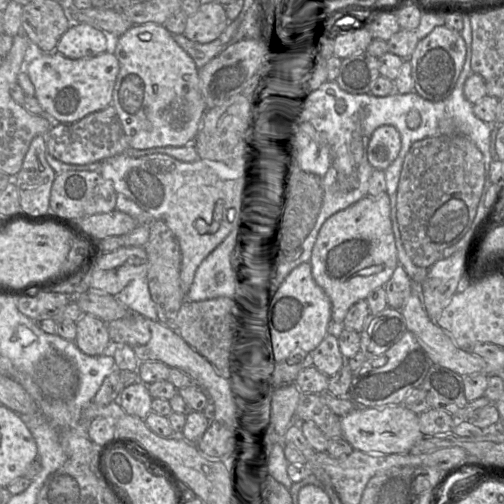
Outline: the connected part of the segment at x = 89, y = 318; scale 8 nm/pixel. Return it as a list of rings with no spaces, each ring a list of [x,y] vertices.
[[[90,314],[76,322],[76,346],[86,355],[99,356],[109,351],[111,339],[107,323]]]

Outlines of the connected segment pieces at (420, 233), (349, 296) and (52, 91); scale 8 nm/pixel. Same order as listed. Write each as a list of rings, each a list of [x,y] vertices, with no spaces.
[[[465,135],[431,136],[411,145],[399,177],[396,216],[403,247],[416,266],[428,269],[444,259],[444,250],[467,233],[476,215],[484,183],[483,154]]]
[[[387,193],[366,195],[326,219],[318,232],[309,263],[313,279],[330,299],[332,329],[341,328],[349,308],[366,299],[374,289],[384,287],[398,265]]]
[[[53,51],[34,58],[28,64],[27,74],[44,115],[53,122],[74,123],[112,104],[119,70],[118,59],[112,51],[79,59],[70,59]]]

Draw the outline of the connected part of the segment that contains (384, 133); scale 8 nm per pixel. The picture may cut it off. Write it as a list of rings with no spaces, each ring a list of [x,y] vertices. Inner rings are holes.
[[[381,125],[370,136],[367,159],[376,170],[385,170],[397,157],[401,148],[401,137],[392,125]]]

